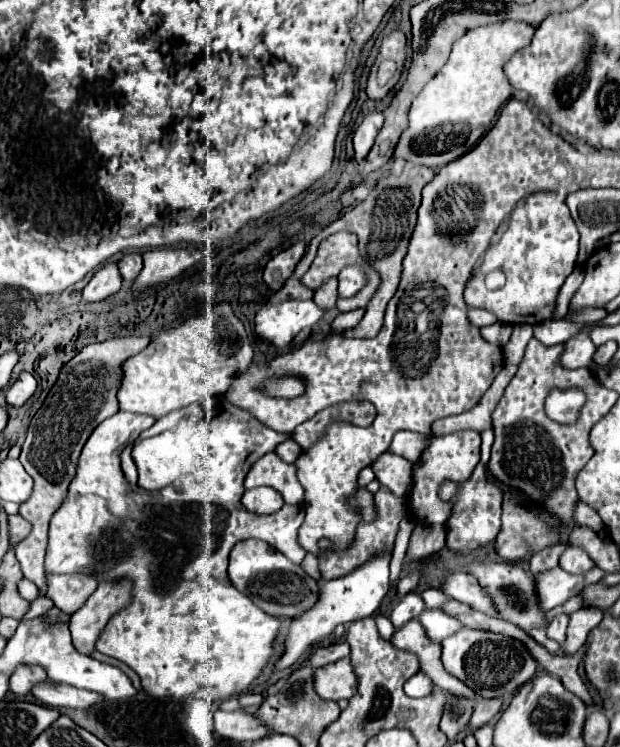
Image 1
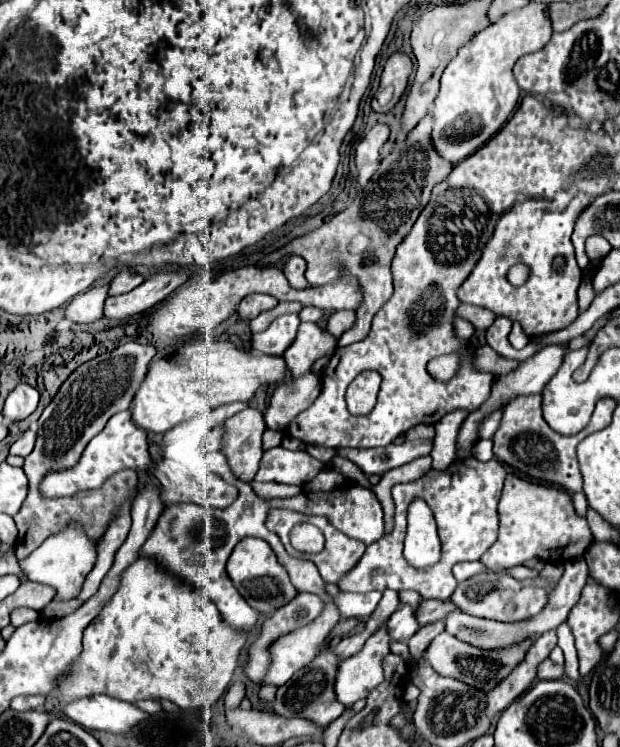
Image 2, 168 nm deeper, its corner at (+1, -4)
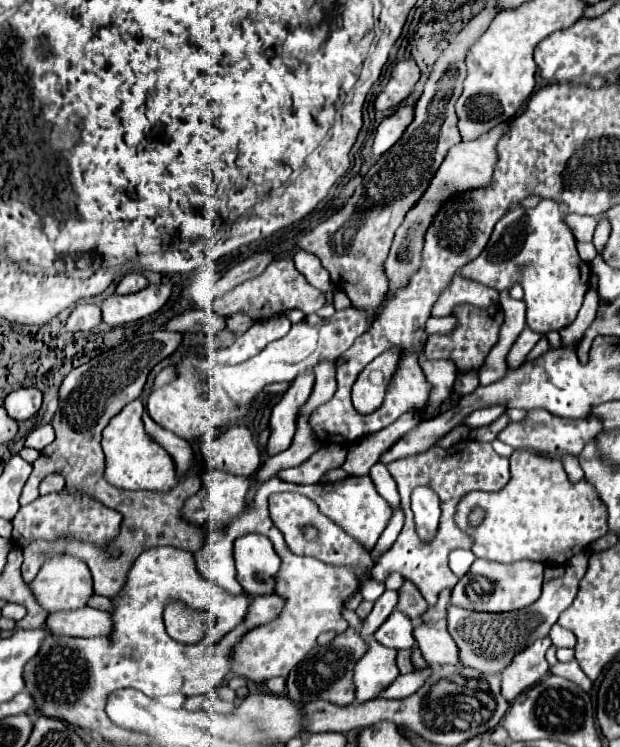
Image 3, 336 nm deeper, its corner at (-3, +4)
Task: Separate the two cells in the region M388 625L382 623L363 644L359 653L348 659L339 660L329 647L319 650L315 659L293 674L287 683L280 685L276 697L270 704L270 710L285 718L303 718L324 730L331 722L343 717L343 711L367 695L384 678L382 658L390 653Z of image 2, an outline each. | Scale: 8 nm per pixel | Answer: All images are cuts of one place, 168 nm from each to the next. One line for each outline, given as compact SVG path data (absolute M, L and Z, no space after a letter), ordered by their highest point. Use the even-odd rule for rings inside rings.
M382 623L363 644L359 653L340 660L334 677L334 696L348 708L367 695L384 678L382 658L390 653L388 625Z
M329 647L319 650L315 659L293 674L287 683L280 685L276 697L270 704L270 710L285 718L303 718L324 730L331 722L343 717L348 707L339 703L334 696L334 677L339 665L339 657L334 656Z

